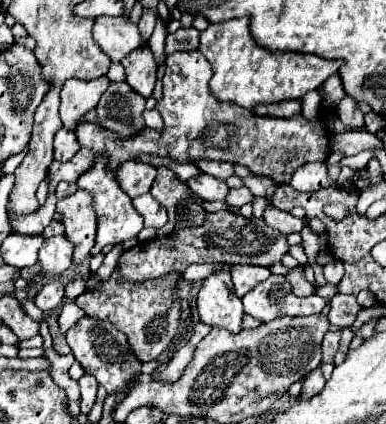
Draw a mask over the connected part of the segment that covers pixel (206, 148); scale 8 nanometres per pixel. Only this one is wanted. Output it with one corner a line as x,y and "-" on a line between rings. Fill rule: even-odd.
199,50
193,52
173,52
167,56
165,62
165,74
163,76
163,100
157,106
157,110
161,112
163,120
165,120
165,130
151,130
145,128
145,132
141,132
141,136
135,136
133,140
121,140
115,132
103,130
95,124
81,124
75,134
77,140
81,144
81,150
73,156
73,160
69,162
57,162
53,160
53,164
49,166
49,192
55,190
55,186
65,180
65,182
77,182
77,178
93,164
93,158
97,154
103,154
109,158
109,168
119,168
119,164
127,162
127,160
135,160
137,154
141,152
151,152
157,156
171,156
177,162
193,162
199,158
207,158
207,160
223,160
223,162
239,162
245,168
249,168
253,174
261,174
271,178
277,186
281,184
289,184
293,172
307,164
307,162
325,162
325,158
329,156
329,128
325,124
325,116
323,116
323,106
321,106
321,116
315,122
309,122
307,118
303,118
303,114
297,114
293,118
271,118
271,116
257,116
247,108
241,108
237,104
225,104
219,102
217,98
213,98
213,94
209,92
209,80
211,80
211,68
209,62
205,60
205,56
201,56

